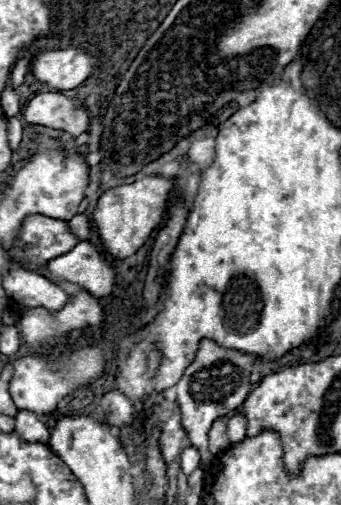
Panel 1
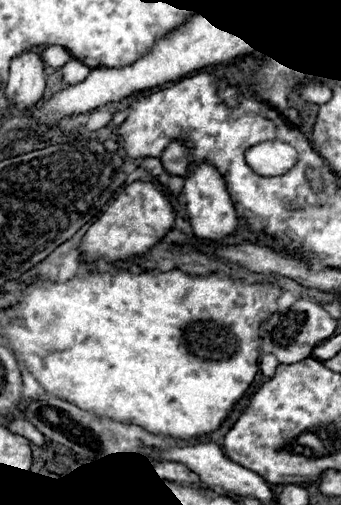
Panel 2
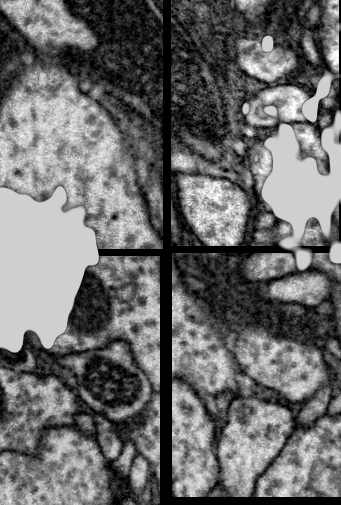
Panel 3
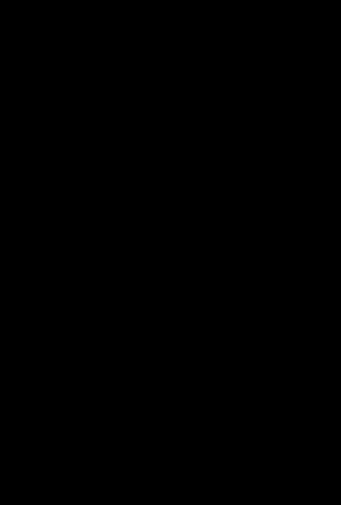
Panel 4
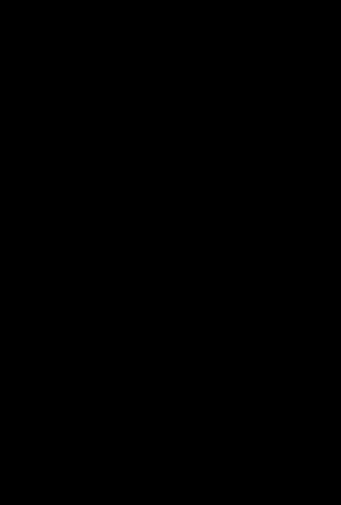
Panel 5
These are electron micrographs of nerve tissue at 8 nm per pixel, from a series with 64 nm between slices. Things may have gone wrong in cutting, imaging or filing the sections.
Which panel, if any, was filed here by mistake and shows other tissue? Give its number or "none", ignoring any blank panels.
none

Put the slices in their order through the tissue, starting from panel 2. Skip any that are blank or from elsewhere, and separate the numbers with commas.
2, 1, 3

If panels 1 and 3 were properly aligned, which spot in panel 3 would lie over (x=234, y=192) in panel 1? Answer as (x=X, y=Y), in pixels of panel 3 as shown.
(x=98, y=188)

